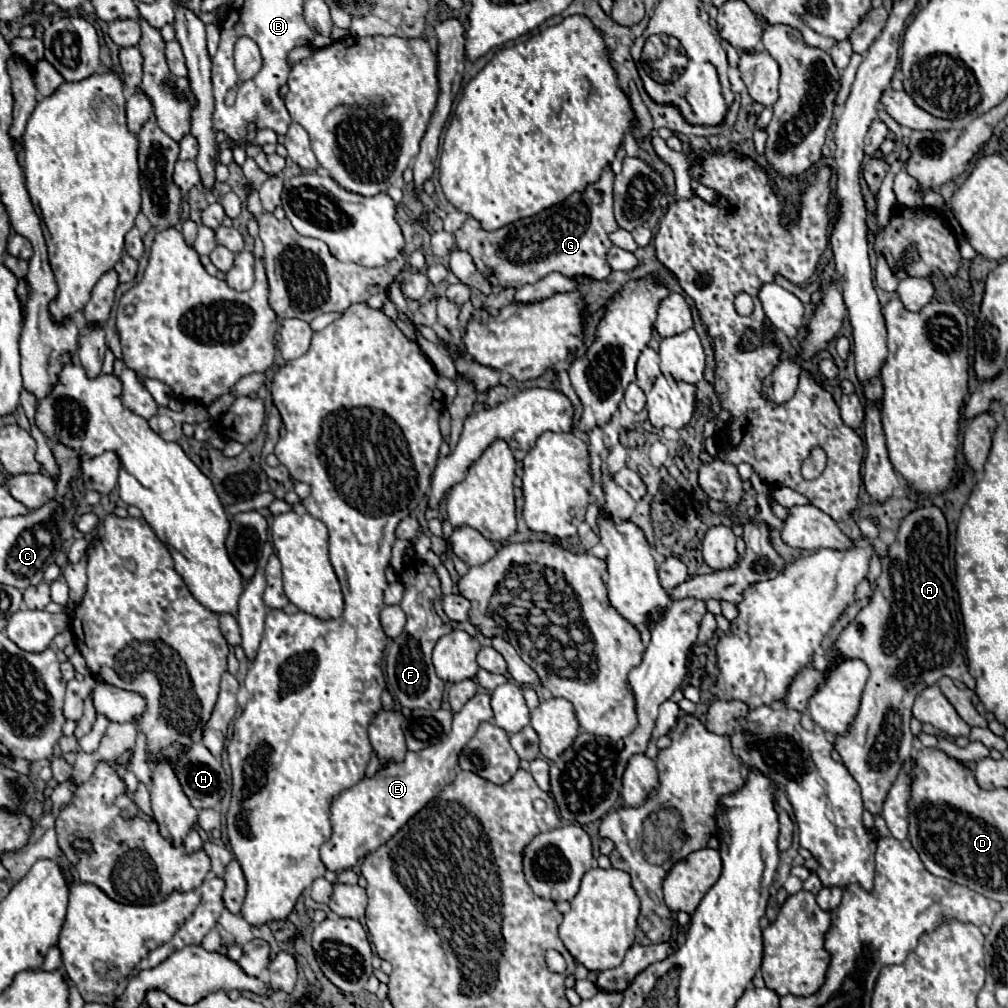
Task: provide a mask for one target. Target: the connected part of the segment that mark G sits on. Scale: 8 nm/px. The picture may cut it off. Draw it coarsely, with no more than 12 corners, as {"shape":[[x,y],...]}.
{"shape":[[614,174],[536,216],[454,234],[492,286],[602,280]]}

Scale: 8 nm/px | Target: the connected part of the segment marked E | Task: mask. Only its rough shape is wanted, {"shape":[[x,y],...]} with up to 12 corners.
{"shape":[[472,696],[438,744],[388,760],[330,800],[328,870],[354,868],[456,778],[492,720]]}

